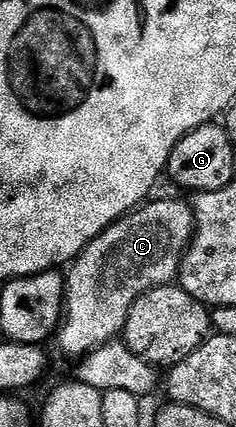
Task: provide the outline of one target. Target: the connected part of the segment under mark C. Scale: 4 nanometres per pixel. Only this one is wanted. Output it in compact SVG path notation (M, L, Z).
M163 198L160 202L156 200L148 201L146 204L134 209L131 213L126 214L124 218L118 218L108 230L104 230L94 238L91 243L86 246L85 249L79 253L78 258L74 262L70 263L69 269L65 274L65 281L67 284L67 297L65 299L65 317L57 331L57 339L59 338L59 346L68 354L69 357L75 358L74 360L82 359L83 355L91 354L98 346L104 346L106 342L112 341L116 336L122 335L125 324L127 323L127 317L131 311L131 305L138 300L142 294L147 290L152 290L158 286L172 285L178 279L179 269L183 263L183 257L187 251L188 246L191 244L191 238L195 235L195 218L191 214L191 207L186 201L174 202L171 198Z

